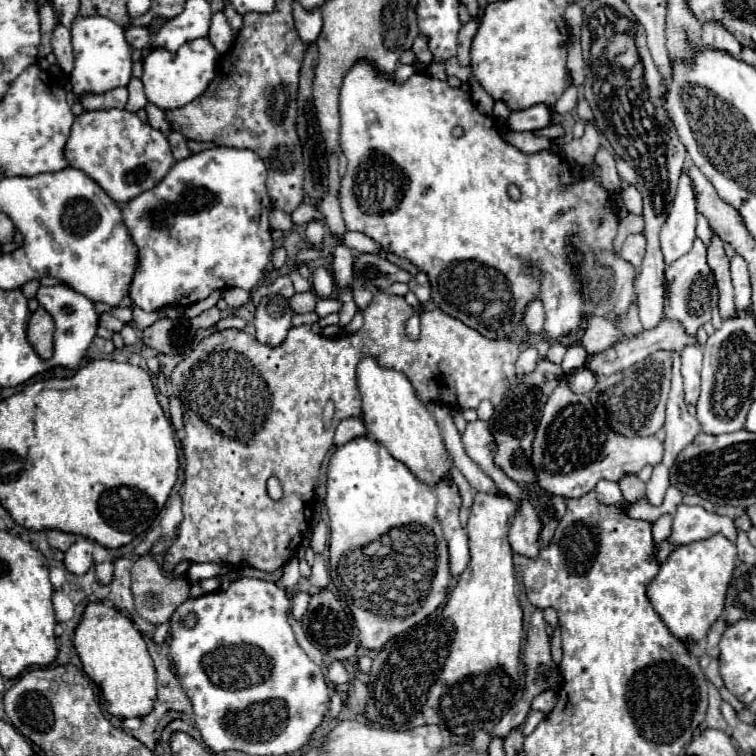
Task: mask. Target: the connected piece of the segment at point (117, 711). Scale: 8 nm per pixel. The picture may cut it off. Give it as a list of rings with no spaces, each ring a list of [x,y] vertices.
[[[87,603],[83,617],[75,629],[75,637],[73,637],[73,645],[77,649],[77,655],[83,663],[83,671],[101,687],[101,693],[105,697],[107,711],[115,717],[143,717],[151,711],[155,697],[157,697],[157,689],[155,689],[155,667],[153,667],[153,659],[147,651],[145,639],[139,633],[139,629],[133,625],[133,621],[129,617],[125,617],[121,611],[117,611],[115,607],[107,605],[107,603]]]

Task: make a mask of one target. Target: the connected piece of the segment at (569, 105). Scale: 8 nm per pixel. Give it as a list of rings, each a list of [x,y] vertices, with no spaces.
[[[571,83],[569,87],[565,87],[563,95],[557,99],[555,111],[557,111],[557,113],[569,113],[575,105],[577,105],[577,85]]]

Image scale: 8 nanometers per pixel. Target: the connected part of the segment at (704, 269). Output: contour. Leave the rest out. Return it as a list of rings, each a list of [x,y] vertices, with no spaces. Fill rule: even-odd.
[[[695,239],[693,247],[689,253],[673,261],[665,269],[663,277],[663,289],[665,289],[665,307],[663,307],[663,317],[681,323],[687,335],[695,337],[697,329],[711,321],[711,311],[717,307],[717,287],[715,287],[715,277],[705,261],[705,243],[701,239]]]

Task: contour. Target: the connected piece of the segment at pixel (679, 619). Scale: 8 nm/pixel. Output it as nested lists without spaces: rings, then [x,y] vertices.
[[[721,533],[689,545],[675,547],[667,561],[661,565],[657,577],[651,581],[647,597],[653,603],[657,615],[677,639],[685,643],[699,643],[705,639],[713,621],[719,619],[723,613],[725,593],[737,565],[739,557],[735,543],[731,543]]]

